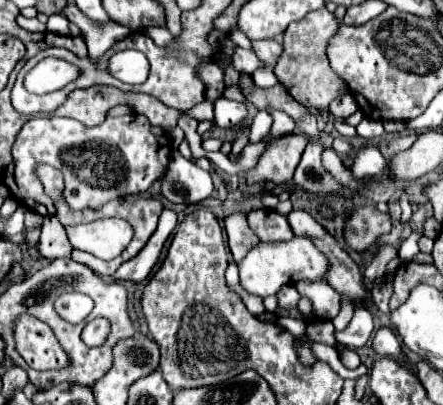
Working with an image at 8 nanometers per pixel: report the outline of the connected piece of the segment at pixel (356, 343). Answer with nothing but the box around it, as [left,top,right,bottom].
[335,299,373,349]

